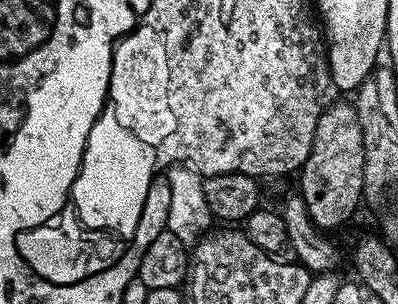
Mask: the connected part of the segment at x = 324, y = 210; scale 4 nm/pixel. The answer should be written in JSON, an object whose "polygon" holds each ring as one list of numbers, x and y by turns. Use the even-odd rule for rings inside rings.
{"polygon":[[350,102,335,103,332,107,324,106,319,112,317,129,313,133,313,149,297,175,299,178,298,194,302,195,307,206,307,213,316,227,331,233,334,227,339,227,342,223,350,221,351,214,359,207,359,202,364,202,365,199,362,181,364,166,361,124,357,119,354,106]]}

